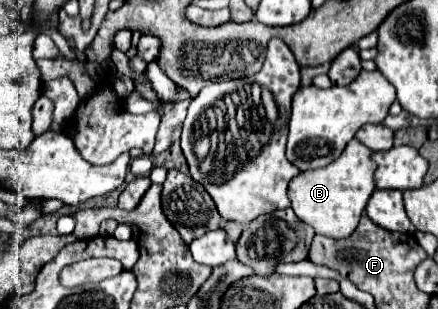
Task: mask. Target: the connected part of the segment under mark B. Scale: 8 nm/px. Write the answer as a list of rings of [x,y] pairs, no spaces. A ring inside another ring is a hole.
[[[356,138],[348,142],[348,146],[344,148],[342,156],[334,162],[334,164],[328,164],[326,168],[318,168],[318,170],[308,170],[308,172],[300,172],[288,186],[288,198],[292,202],[292,210],[294,214],[308,226],[314,228],[316,234],[322,234],[322,236],[330,236],[330,238],[346,238],[354,232],[354,228],[358,226],[360,222],[360,216],[372,196],[372,192],[376,190],[374,186],[374,162],[370,160],[370,150],[360,144]]]

